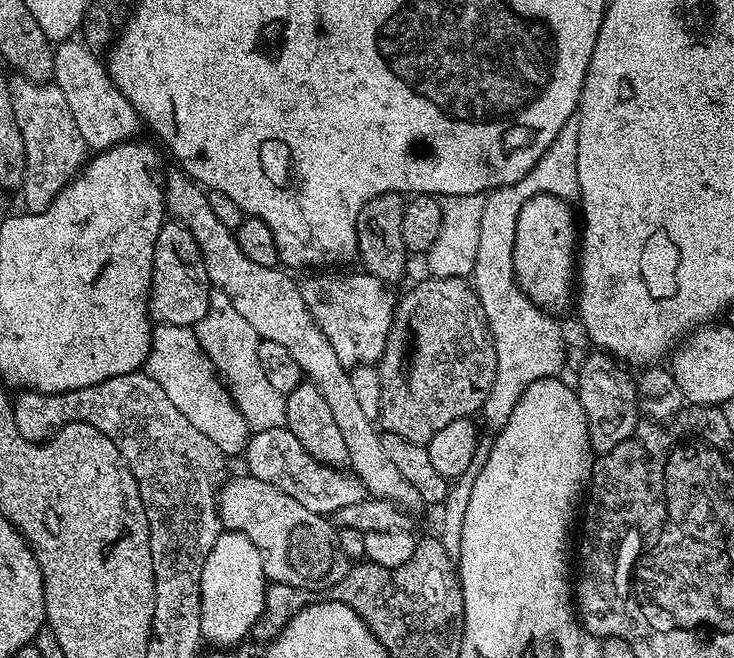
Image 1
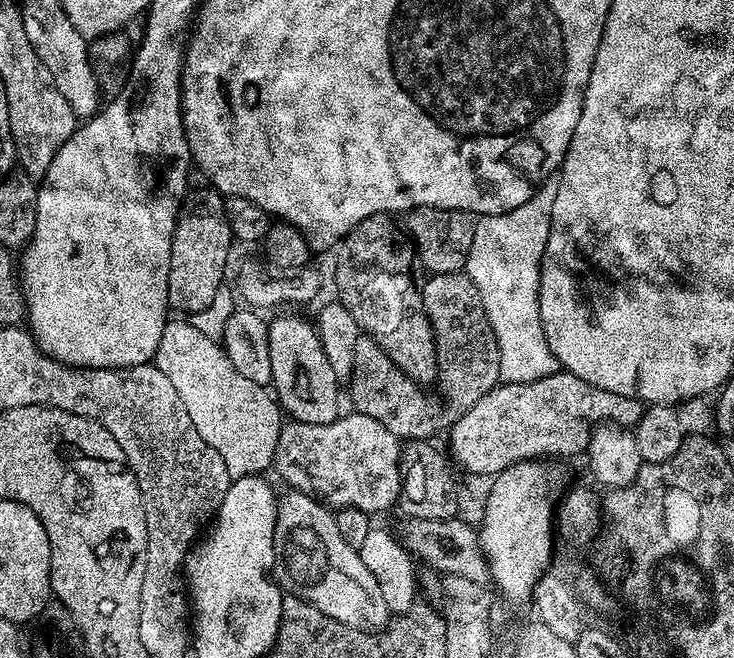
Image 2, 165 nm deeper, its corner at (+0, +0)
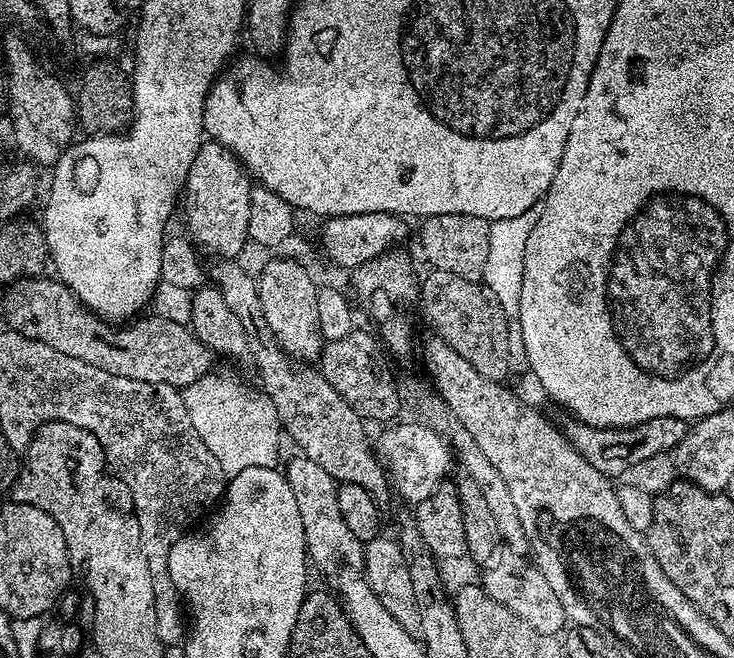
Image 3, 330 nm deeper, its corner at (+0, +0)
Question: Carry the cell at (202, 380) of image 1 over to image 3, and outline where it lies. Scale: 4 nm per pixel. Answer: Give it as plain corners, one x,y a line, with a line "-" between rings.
209,374
198,378
182,392
186,414
190,414
190,422
194,426
194,430
198,430
198,438
202,438
202,442
206,442
210,454
214,454
214,458
229,477
236,476
250,466
277,467
281,463
279,460
282,429
278,414
274,410
274,402
270,402
270,398
265,396
263,391
251,392
246,385
239,384
238,381
231,380
228,376
216,375

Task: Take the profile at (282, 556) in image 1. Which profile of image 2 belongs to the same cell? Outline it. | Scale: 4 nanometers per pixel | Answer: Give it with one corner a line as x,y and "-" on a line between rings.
288,490
285,493
285,496
283,493
279,497
276,506
276,533
274,534
276,562
271,570
276,583
287,595
297,596
310,602
315,608
322,610
322,614
343,624
349,624
359,632
375,634
387,628
390,623
390,613
386,606
386,598
382,598
382,590
378,587
374,574
366,570
366,562
362,562
359,551
342,539
335,515
316,497
307,496
305,492

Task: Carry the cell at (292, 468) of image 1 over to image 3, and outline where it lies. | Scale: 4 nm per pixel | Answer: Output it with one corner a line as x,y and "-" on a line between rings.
393,423
374,444
379,459
390,469
390,484
397,497
401,496
409,506
422,503
441,487
444,475
454,466
454,453
445,440
425,424

